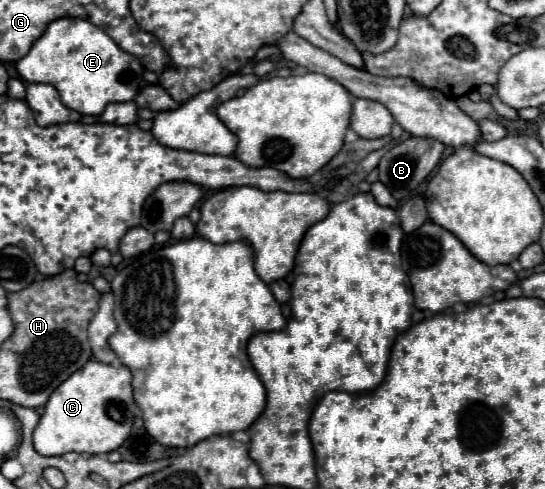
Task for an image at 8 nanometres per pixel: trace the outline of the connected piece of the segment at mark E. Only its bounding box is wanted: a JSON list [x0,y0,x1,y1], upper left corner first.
[16,18,144,116]

